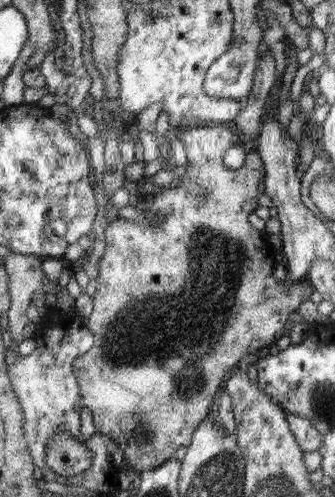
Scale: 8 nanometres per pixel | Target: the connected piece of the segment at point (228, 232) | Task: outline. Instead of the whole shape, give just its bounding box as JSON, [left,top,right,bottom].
[73,124,315,472]

